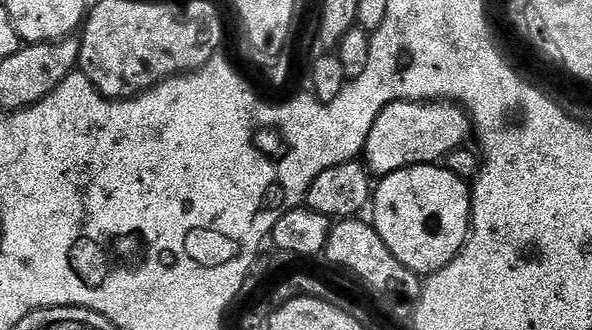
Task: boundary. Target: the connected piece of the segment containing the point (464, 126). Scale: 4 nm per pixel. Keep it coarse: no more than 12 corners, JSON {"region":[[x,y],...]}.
{"region":[[400,100],[375,118],[363,163],[377,178],[466,147],[456,103]]}

